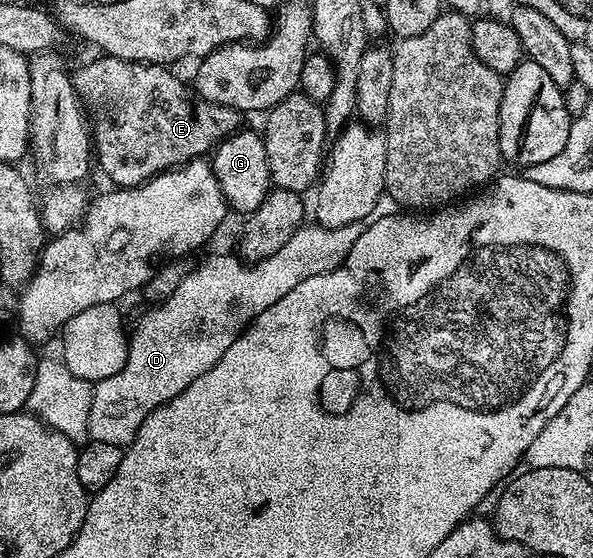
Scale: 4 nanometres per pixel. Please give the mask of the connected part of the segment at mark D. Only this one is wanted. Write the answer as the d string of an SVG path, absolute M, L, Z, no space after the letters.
M352 221L352 225L344 225L340 229L329 231L327 227L317 225L303 225L298 228L292 237L288 237L287 243L272 257L264 257L259 263L247 263L238 258L237 254L214 255L206 259L198 268L187 270L186 276L172 289L172 293L166 299L161 300L142 320L139 321L128 335L126 348L126 360L124 369L112 377L104 377L99 383L93 384L92 403L88 412L89 438L93 441L108 441L120 448L127 448L136 437L140 425L148 417L148 413L155 411L160 405L164 405L172 397L184 393L196 377L208 373L220 357L242 335L243 331L254 322L268 305L276 305L284 293L296 289L300 281L308 277L316 277L336 269L348 257L352 245L360 241L363 221Z

